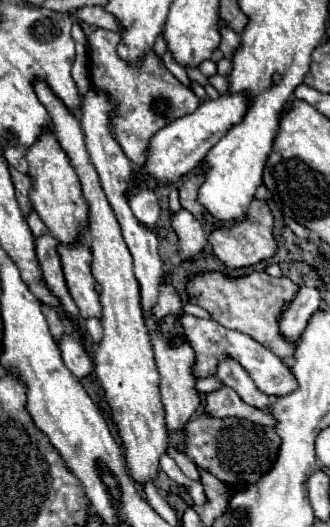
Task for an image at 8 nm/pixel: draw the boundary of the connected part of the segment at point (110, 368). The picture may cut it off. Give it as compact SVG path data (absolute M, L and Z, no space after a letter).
M33 80L33 88L51 116L51 130L59 146L67 154L71 166L75 168L75 174L81 182L83 198L89 206L87 240L93 254L91 272L95 282L101 286L99 300L103 306L103 338L95 350L95 376L113 410L113 420L117 424L121 446L125 450L127 468L131 476L143 484L157 476L159 456L165 454L165 448L169 446L169 432L165 426L165 410L159 398L159 372L153 360L151 340L143 320L139 284L133 274L133 258L121 236L115 212L105 198L97 170L85 150L85 138L79 118L63 104L63 100L49 88L45 80Z

